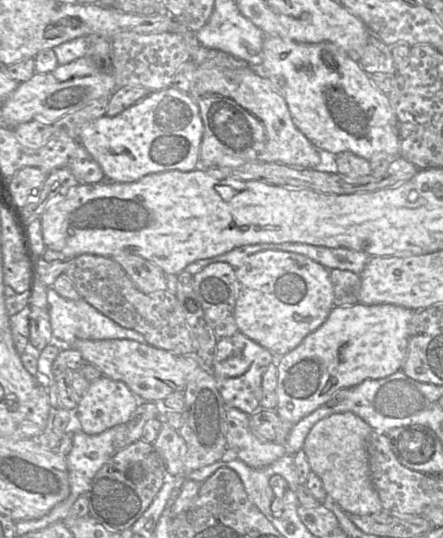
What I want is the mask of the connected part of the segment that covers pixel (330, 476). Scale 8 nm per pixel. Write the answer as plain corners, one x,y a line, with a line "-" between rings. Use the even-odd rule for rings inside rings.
334,413
319,420
303,444
311,471
322,480
328,497
347,514
364,516
383,510
369,468
367,448
372,432
371,426
355,413

